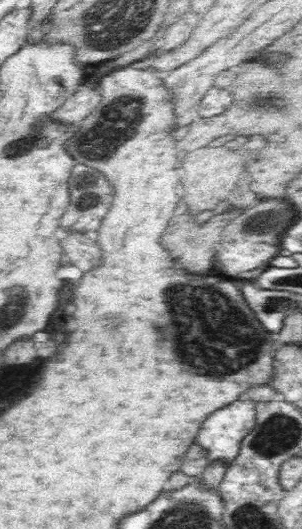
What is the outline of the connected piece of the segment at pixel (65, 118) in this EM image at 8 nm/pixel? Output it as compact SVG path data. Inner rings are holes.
M95 89L77 90L67 99L67 103L53 113L53 119L59 123L79 122L91 115L101 103L101 95Z

